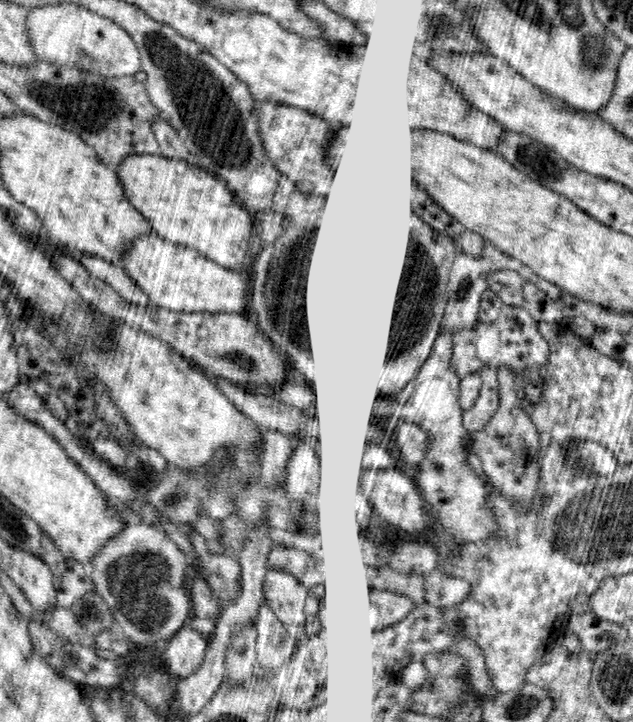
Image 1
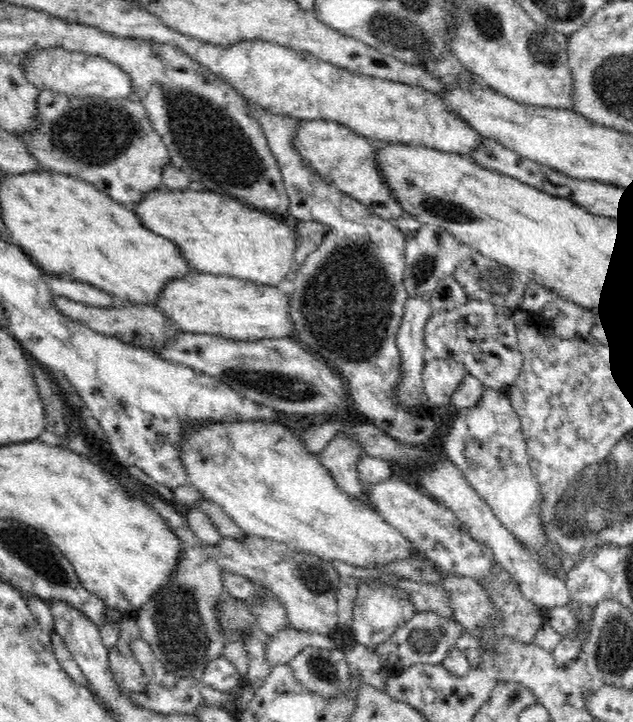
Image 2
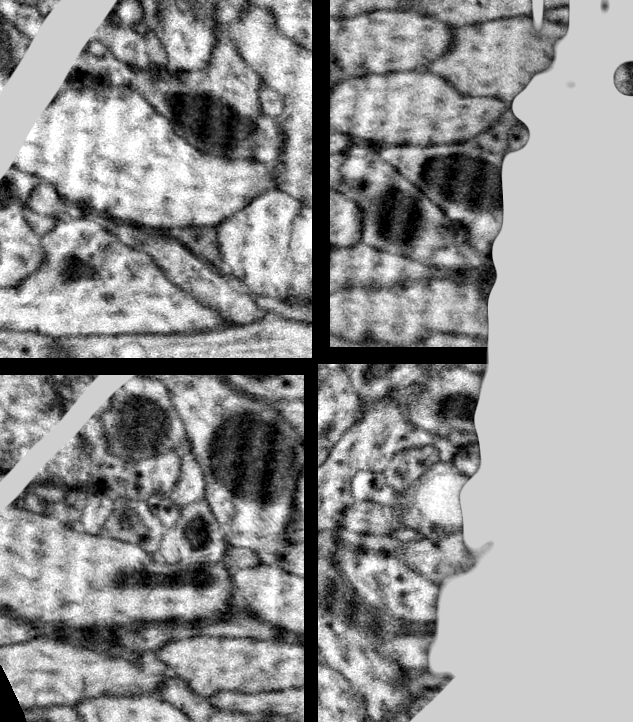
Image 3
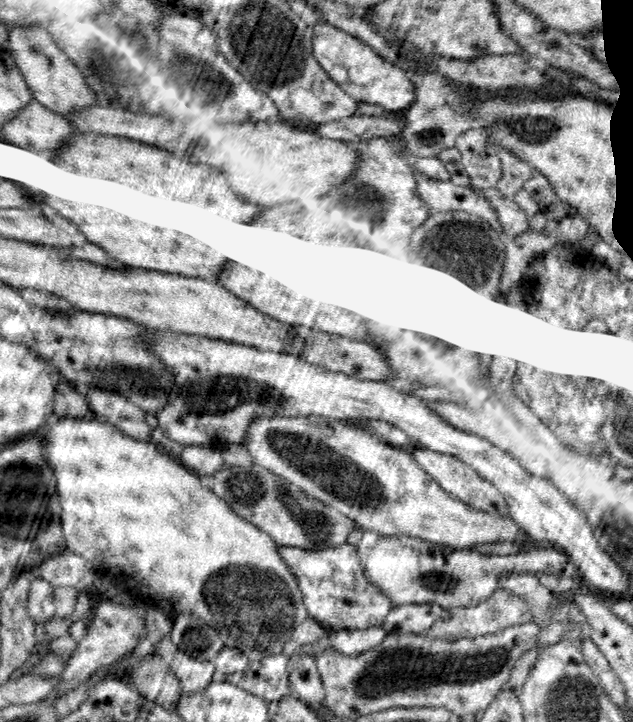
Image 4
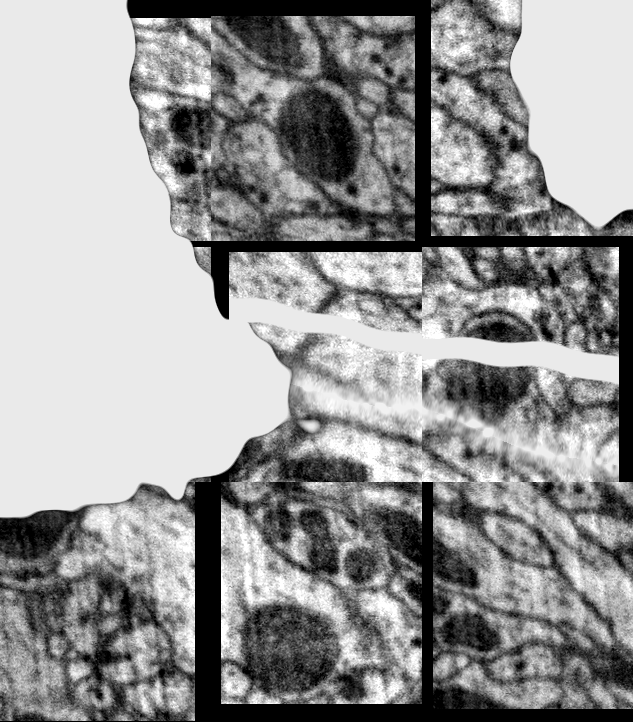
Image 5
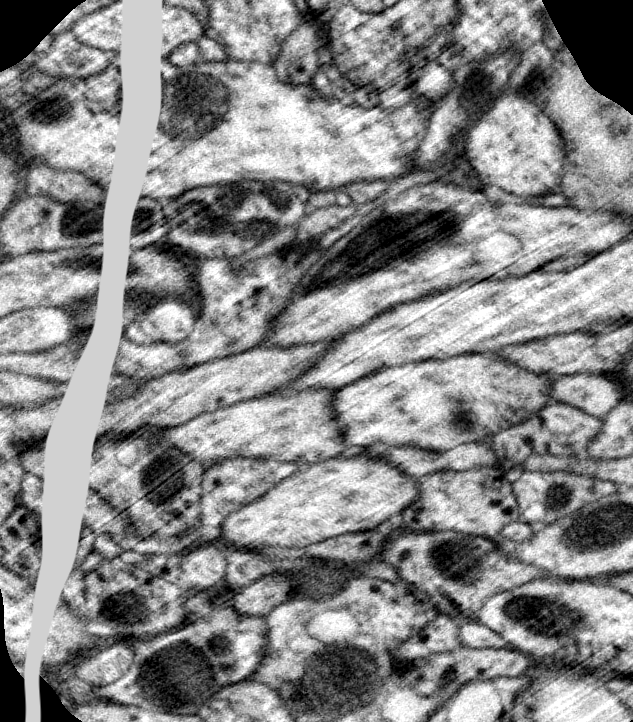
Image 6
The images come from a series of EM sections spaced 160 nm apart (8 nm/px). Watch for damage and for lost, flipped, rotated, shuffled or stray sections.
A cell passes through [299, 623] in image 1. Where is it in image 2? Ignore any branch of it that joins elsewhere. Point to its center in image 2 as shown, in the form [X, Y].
[181, 623]

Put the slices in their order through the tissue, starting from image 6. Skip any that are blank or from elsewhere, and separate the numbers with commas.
6, 5, 4, 3, 2, 1

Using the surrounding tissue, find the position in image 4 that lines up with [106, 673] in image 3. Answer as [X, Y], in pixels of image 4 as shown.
[546, 35]

